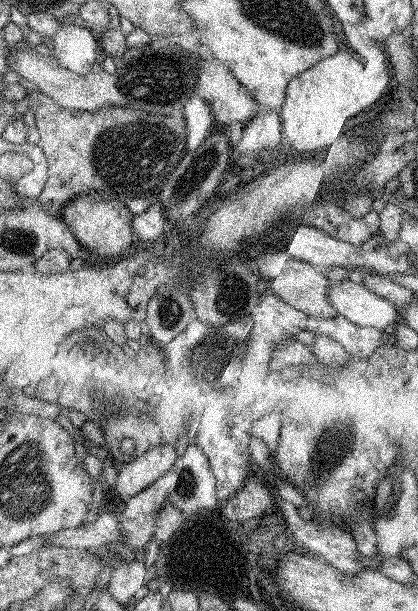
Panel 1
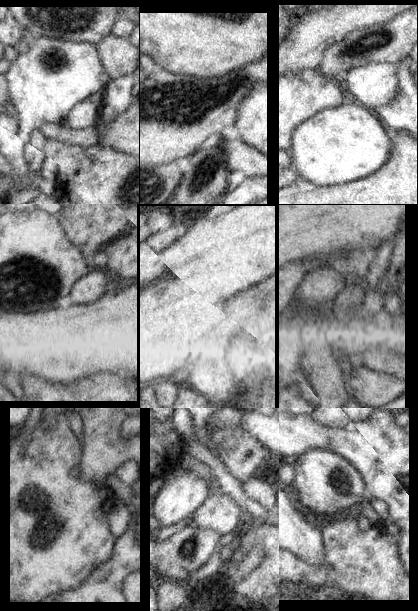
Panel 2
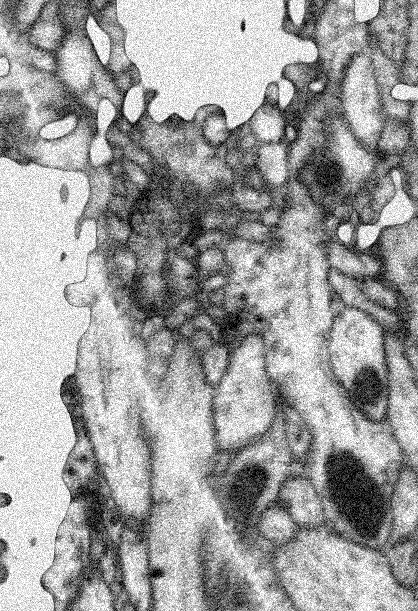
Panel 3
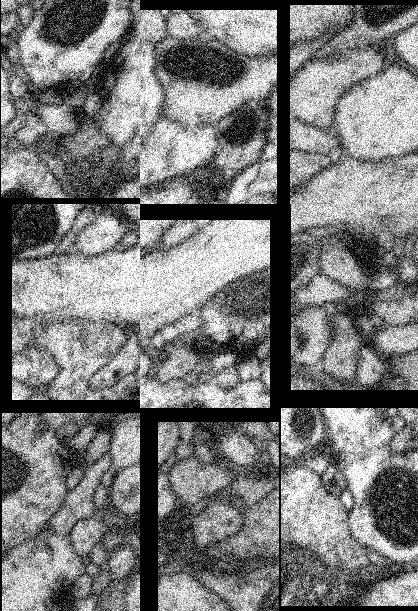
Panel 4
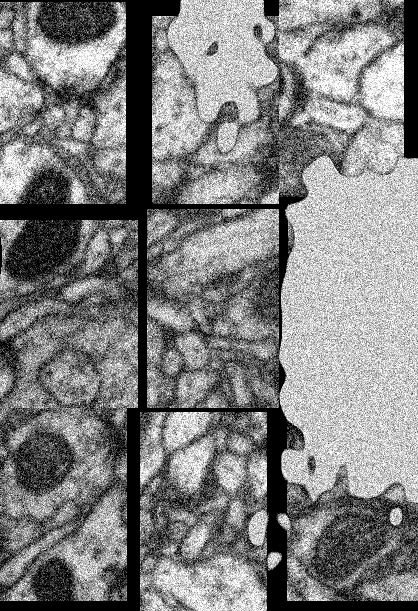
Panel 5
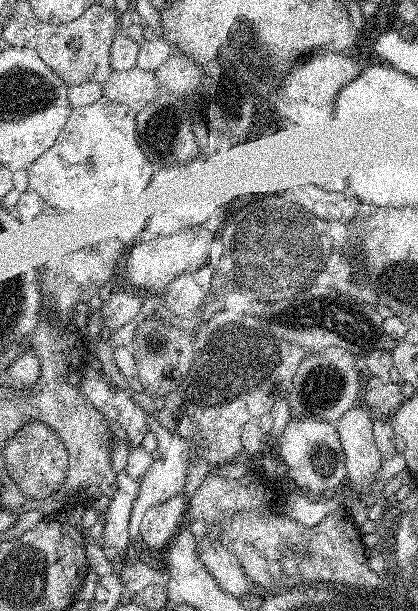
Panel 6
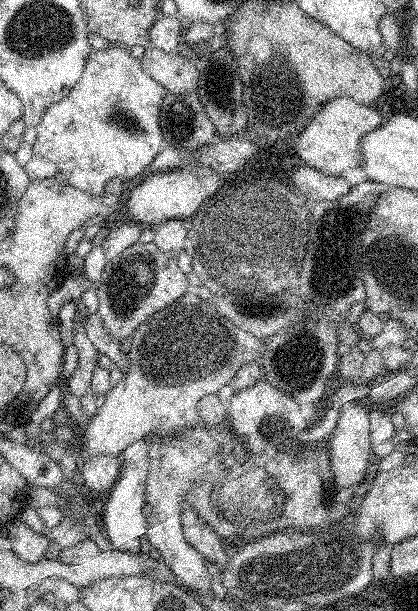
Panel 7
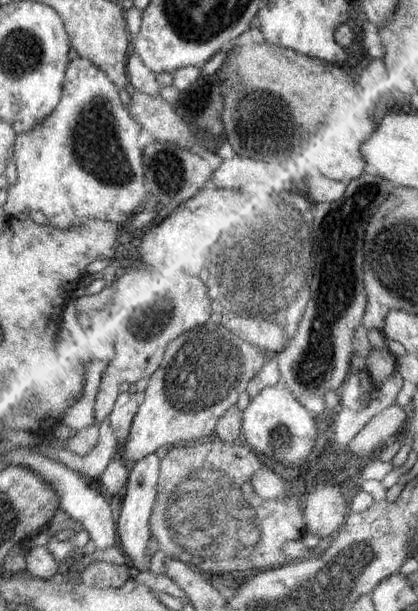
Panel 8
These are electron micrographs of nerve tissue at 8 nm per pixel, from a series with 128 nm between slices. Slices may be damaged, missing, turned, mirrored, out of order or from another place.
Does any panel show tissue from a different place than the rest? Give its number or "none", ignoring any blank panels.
3

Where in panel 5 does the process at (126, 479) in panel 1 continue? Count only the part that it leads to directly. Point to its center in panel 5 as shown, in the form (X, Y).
(191, 419)

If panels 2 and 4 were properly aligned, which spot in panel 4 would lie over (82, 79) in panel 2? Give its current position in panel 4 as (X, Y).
(106, 33)

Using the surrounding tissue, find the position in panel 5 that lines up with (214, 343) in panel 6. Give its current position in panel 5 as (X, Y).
(264, 281)

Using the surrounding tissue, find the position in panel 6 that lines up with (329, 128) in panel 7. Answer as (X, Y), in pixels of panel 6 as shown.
(319, 87)

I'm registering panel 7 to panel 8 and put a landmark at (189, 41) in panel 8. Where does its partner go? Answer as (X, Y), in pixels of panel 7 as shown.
(217, 8)

